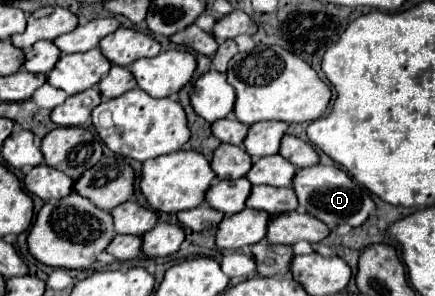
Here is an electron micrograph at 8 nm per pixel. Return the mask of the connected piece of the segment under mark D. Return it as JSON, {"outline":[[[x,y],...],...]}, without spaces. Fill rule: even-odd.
{"outline":[[[324,165],[304,167],[296,171],[292,189],[298,197],[298,203],[306,209],[306,213],[328,225],[348,223],[352,227],[360,227],[368,219],[368,213],[374,209],[368,191],[360,183],[356,183],[348,173],[344,173],[340,167],[324,167]]]}

